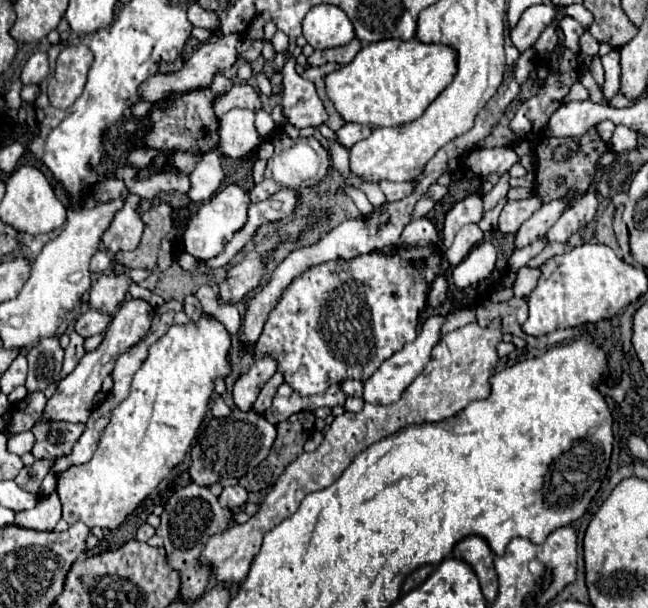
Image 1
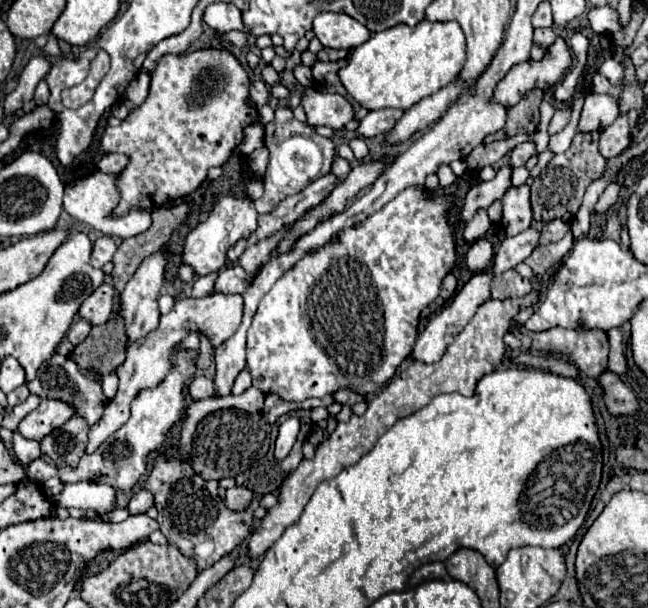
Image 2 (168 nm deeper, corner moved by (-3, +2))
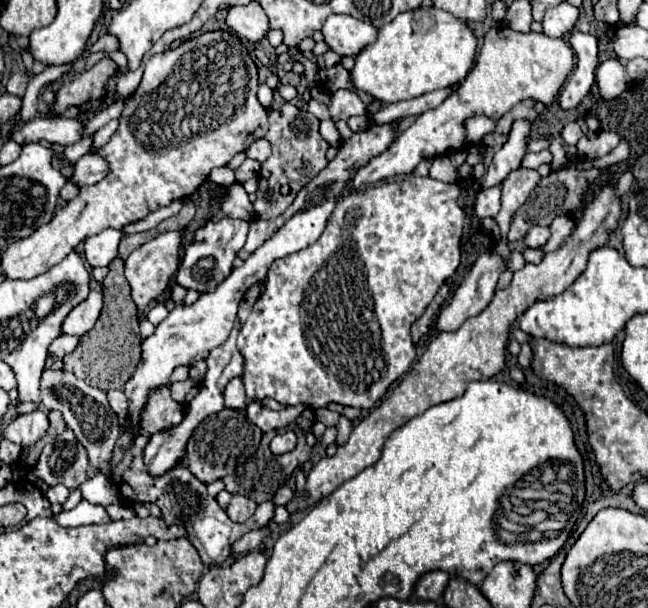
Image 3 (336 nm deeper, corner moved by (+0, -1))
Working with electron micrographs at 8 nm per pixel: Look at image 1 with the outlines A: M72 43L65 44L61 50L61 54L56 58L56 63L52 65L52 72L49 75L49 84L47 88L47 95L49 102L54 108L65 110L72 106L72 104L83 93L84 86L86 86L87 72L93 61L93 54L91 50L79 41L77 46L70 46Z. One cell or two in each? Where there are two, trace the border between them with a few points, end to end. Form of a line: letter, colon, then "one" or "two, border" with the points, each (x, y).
A: one

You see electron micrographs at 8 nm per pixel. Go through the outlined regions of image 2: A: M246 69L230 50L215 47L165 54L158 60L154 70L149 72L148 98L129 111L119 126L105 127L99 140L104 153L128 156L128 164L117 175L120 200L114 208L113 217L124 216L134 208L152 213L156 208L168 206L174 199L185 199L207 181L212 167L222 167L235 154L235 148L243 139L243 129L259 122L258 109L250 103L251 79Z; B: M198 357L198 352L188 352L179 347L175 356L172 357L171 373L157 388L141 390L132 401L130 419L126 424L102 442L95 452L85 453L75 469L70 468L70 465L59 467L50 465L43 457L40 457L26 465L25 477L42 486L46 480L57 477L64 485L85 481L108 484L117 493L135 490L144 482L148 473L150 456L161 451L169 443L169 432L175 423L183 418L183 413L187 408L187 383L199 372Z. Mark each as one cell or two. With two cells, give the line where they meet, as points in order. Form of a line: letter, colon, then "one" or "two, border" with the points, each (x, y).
A: one
B: one

